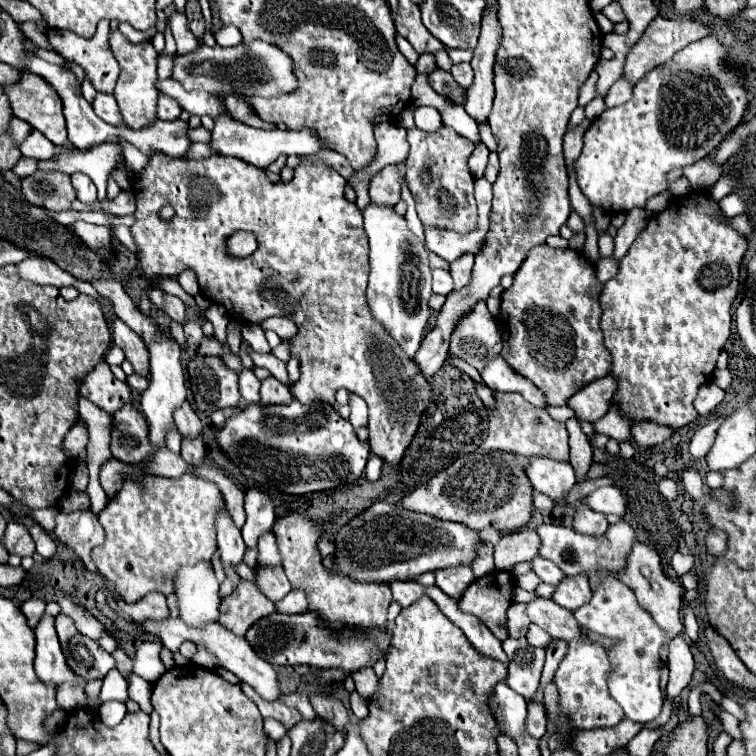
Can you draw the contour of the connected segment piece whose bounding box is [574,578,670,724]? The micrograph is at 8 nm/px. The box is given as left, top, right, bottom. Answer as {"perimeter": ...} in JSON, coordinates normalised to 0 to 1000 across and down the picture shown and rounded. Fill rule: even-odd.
{"perimeter":[[[796,765],[783,783],[783,794],[759,810],[759,817],[770,833],[815,847],[812,854],[802,860],[807,873],[804,910],[807,921],[825,939],[825,950],[854,958],[873,947],[876,939],[876,913],[873,913],[873,886],[881,881],[873,860],[886,854],[881,833],[876,833],[862,815],[847,804],[839,783],[815,765]]]}

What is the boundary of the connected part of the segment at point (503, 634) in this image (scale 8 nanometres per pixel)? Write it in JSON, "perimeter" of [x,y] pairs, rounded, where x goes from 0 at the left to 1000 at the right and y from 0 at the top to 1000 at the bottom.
{"perimeter":[[[653,754],[640,765],[627,767],[616,778],[606,796],[606,804],[635,817],[659,847],[667,847],[672,844],[672,836],[667,833],[667,810],[677,799],[675,791],[677,765],[672,765],[667,757]]]}

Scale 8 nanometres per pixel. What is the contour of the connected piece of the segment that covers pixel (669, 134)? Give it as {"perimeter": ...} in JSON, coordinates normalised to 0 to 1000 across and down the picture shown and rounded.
{"perimeter":[[[934,48],[934,50],[929,50],[929,53],[923,53],[923,56],[918,56],[918,58],[910,58],[907,63],[902,63],[899,69],[894,69],[878,87],[870,87],[868,93],[857,95],[857,98],[839,114],[836,130],[833,130],[831,135],[825,135],[825,138],[820,138],[820,140],[815,140],[815,143],[799,146],[799,148],[780,164],[780,169],[778,169],[775,177],[772,177],[770,204],[767,204],[767,209],[762,212],[762,217],[759,217],[767,251],[770,251],[770,257],[780,265],[780,270],[794,272],[802,283],[817,283],[817,280],[833,280],[836,275],[852,275],[852,270],[854,270],[857,262],[862,262],[862,259],[868,259],[868,257],[873,257],[873,254],[878,254],[878,251],[884,249],[884,243],[881,243],[881,230],[884,230],[886,225],[892,225],[892,222],[905,222],[905,220],[910,220],[910,217],[918,217],[918,214],[923,214],[923,212],[934,209],[934,206],[958,185],[958,180],[966,177],[966,172],[968,172],[968,169],[979,161],[979,156],[984,153],[984,146],[987,146],[989,132],[987,132],[987,122],[984,122],[984,116],[981,116],[981,111],[979,111],[979,101],[976,101],[974,95],[963,93],[960,82],[963,82],[963,71],[960,71],[960,66],[955,63],[955,58],[952,58],[944,48]]]}

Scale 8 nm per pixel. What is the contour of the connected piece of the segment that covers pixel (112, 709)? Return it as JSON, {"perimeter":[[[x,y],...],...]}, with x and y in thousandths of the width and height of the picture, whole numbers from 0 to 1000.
{"perimeter":[[[138,929],[132,934],[132,942],[130,942],[132,952],[140,958],[140,960],[153,960],[159,958],[159,952],[167,947],[167,934],[161,929]]]}

